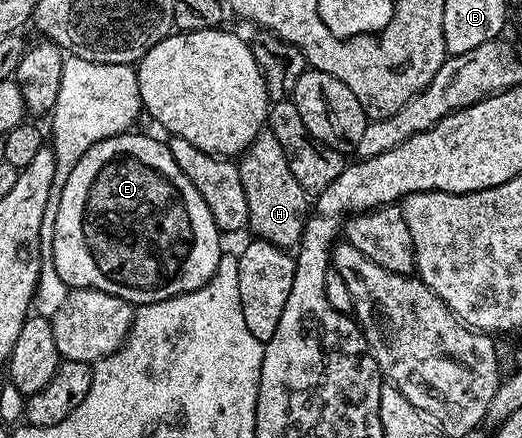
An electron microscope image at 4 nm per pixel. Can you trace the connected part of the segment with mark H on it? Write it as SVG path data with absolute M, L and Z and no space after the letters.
M270 129L260 131L246 151L238 156L237 166L241 173L241 189L245 189L245 201L249 205L247 227L252 231L250 234L284 249L298 248L307 224L309 196L301 189L301 185L297 185L297 177L293 177L292 171L289 170L289 161L285 161L285 153Z

